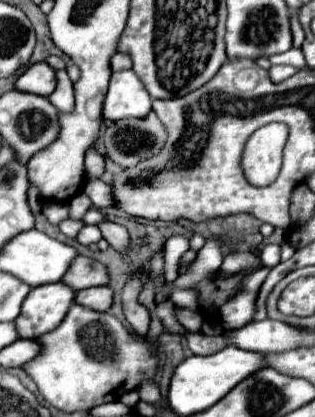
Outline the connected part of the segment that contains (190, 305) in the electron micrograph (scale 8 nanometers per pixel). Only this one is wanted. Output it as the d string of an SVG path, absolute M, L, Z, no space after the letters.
M174 289L170 295L170 299L177 306L185 307L195 312L199 311L197 294L194 290Z

